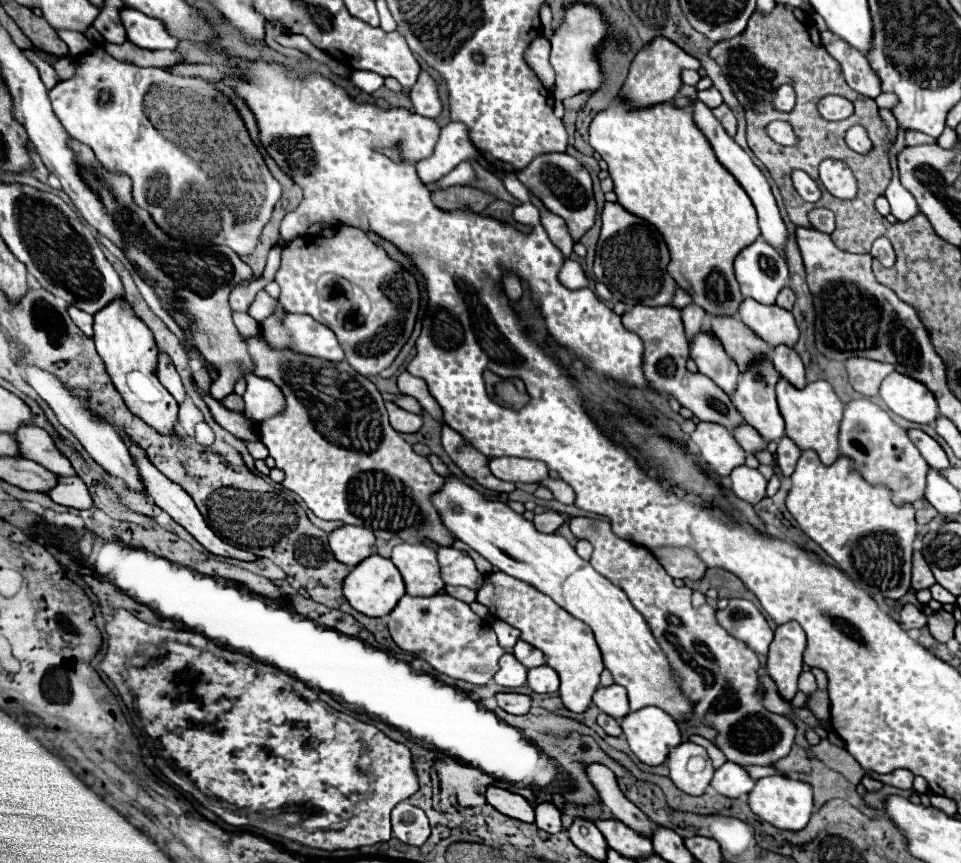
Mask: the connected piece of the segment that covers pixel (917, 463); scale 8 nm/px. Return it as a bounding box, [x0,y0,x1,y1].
[839,398,929,508]

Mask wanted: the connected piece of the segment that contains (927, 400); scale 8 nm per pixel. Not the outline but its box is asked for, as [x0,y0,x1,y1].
[879,372,939,424]

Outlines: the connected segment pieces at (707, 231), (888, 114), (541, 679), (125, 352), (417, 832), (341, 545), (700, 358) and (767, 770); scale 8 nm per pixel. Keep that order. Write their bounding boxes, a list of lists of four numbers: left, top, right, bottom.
[[589,98,761,316],[879,109,898,141],[527,664,559,694],[95,300,179,440],[391,802,429,846],[329,526,377,566],[691,332,739,396],[743,764,783,780]]

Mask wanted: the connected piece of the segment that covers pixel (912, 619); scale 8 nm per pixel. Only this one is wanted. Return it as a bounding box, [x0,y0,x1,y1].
[901,604,927,630]

